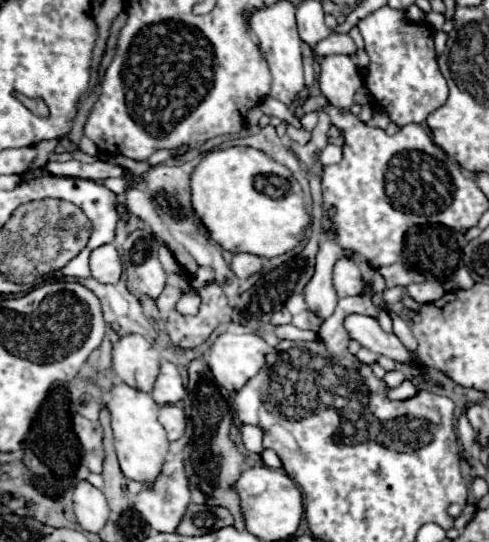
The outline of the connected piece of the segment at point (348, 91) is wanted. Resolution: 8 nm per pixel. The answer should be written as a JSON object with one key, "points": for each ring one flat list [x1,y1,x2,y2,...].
{"points":[[325,56,319,72,319,88,323,96,341,112,351,110,355,92,361,88,363,78,357,64,349,56]]}

